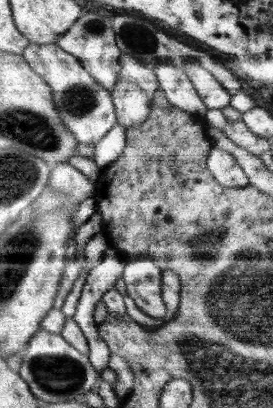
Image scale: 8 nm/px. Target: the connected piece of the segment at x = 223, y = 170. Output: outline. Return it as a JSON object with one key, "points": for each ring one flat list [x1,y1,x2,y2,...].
{"points":[[213,145,212,150,208,152,206,158,206,167,210,174,225,187,248,187,248,177,244,174,242,167,236,162,236,159]]}

